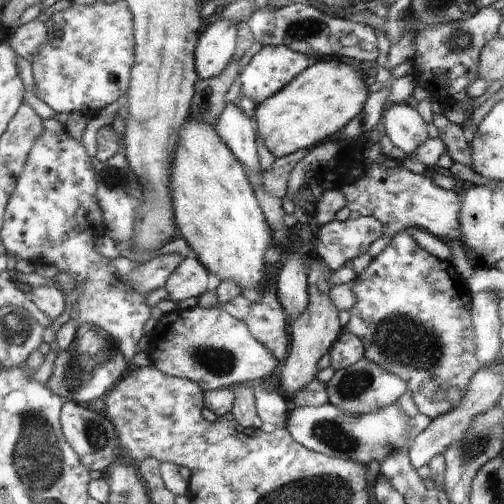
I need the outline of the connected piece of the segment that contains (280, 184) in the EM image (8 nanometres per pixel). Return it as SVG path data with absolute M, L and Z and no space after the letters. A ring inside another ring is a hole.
M303 149L289 156L276 158L272 168L263 172L262 182L264 182L264 190L268 190L274 196L283 199L287 193L290 173L308 152L308 149Z

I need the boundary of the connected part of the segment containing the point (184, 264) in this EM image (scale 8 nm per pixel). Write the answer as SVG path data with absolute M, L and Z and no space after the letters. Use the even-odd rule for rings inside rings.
M192 253L183 258L175 272L168 278L164 288L168 291L172 301L178 303L192 297L200 297L208 291L207 269Z

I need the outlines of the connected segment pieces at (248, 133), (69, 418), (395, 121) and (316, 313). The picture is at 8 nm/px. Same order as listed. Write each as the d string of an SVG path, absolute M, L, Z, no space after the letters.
M237 102L228 103L214 126L218 137L241 163L246 174L261 169L255 146L255 122L251 114L240 110Z
M71 401L64 404L59 422L62 424L65 440L80 458L82 466L105 474L112 465L112 458L114 458L116 446L118 446L118 438L116 438L116 430L112 426L112 422L108 418Z
M407 103L394 104L386 108L380 129L392 144L403 150L408 157L429 140L427 123Z
M312 255L308 259L308 268L307 284L310 304L306 312L302 312L300 316L294 316L288 323L290 346L282 366L282 374L280 374L282 389L286 392L288 400L317 379L316 376L321 371L320 368L318 370L319 360L331 350L336 340L345 331L339 322L339 312L334 308L334 302L330 300L330 288L334 285L328 280L332 271L328 270L328 266L321 259Z

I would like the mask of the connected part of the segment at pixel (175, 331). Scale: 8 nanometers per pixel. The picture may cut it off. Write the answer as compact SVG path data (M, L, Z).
M197 305L187 310L178 309L164 314L158 320L158 324L154 326L149 339L150 345L147 353L153 367L158 368L167 376L196 382L204 392L225 387L233 388L238 384L244 384L244 382L266 378L272 374L279 364L278 360L260 342L257 342L255 337L252 337L244 322L226 314L220 307L206 309Z

